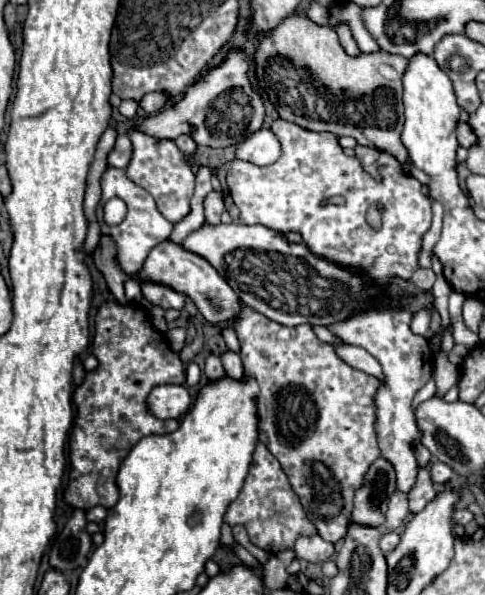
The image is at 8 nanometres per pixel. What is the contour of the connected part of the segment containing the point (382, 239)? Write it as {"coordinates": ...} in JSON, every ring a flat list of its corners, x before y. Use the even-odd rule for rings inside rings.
{"coordinates":[[281,117,275,119,271,129,281,143,281,157,277,159,277,163,259,167,235,159,227,171,229,193,241,211,239,221,245,225,261,223,279,233,299,231,307,247,313,253,319,253,319,257,331,257,331,261,339,261,341,265,359,265,359,269,367,269,367,273,371,273,371,277,379,277,379,281,383,281,383,277,395,275,409,279,411,273,419,267,417,255,421,249,421,237,431,225,433,199,423,193,423,185,415,177,403,175,399,161,395,161,395,157,391,157,389,153,381,153,377,161,381,179,373,179,361,167,357,157,347,157,341,151,333,133,309,131],[371,203,381,203,385,207,379,229,373,229,365,219]]}

